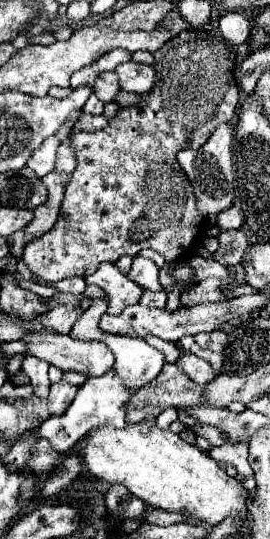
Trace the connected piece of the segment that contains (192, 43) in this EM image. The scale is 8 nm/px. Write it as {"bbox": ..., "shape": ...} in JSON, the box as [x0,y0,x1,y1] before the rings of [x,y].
{"bbox":[23,29,239,283],"shape":[[[189,29],[169,39],[153,57],[155,85],[149,93],[141,95],[137,107],[121,107],[101,131],[69,135],[77,167],[65,185],[57,223],[49,233],[31,241],[23,253],[25,265],[49,283],[73,275],[87,277],[95,273],[101,263],[115,263],[123,255],[135,257],[143,247],[159,251],[165,261],[175,261],[177,257],[189,255],[187,249],[207,227],[195,207],[193,189],[183,169],[179,169],[175,155],[187,147],[199,149],[219,125],[233,119],[239,103],[239,89],[233,77],[235,51],[217,29],[211,33]]]}

